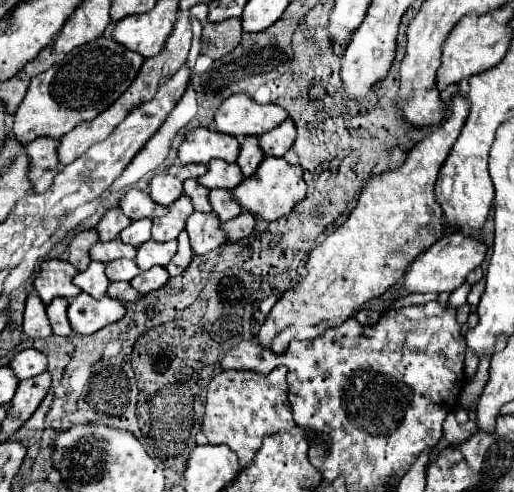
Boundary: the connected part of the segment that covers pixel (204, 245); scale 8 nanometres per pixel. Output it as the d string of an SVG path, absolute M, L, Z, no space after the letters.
M193 212L187 218L185 230L189 232L191 248L193 248L195 254L211 252L211 250L215 250L215 248L219 248L221 244L227 242L225 232L221 230L221 220L213 212L209 212L209 214Z

